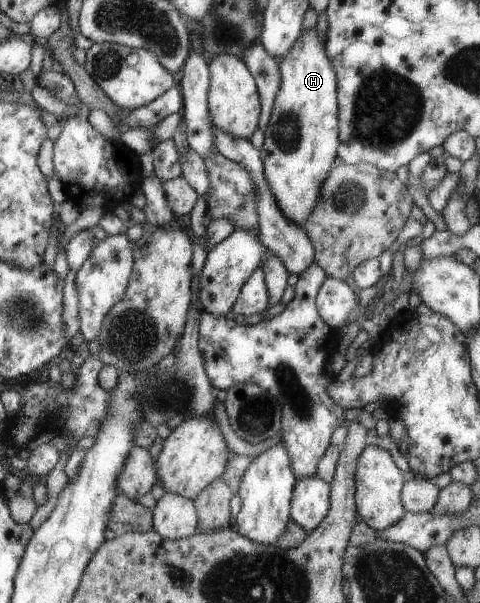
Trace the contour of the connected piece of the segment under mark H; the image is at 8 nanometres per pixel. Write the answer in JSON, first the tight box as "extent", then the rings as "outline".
{"extent":[261,29,338,225],"outline":[[[302,29],[294,47],[280,62],[282,85],[265,133],[261,155],[268,183],[286,217],[301,225],[315,208],[323,182],[332,170],[338,145],[336,73],[320,29]]]}

